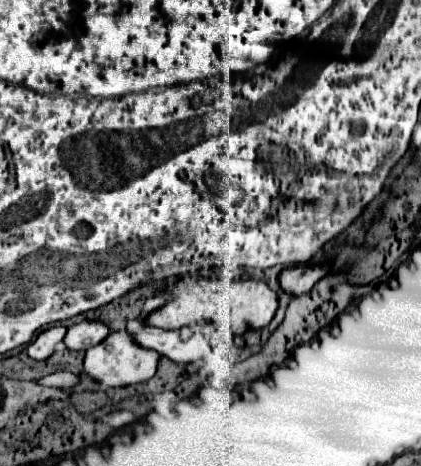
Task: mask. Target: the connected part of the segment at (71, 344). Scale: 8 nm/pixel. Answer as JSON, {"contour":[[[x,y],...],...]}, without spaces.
{"contour":[[[79,322],[67,330],[65,346],[69,350],[89,350],[109,336],[109,328],[101,322]]]}

